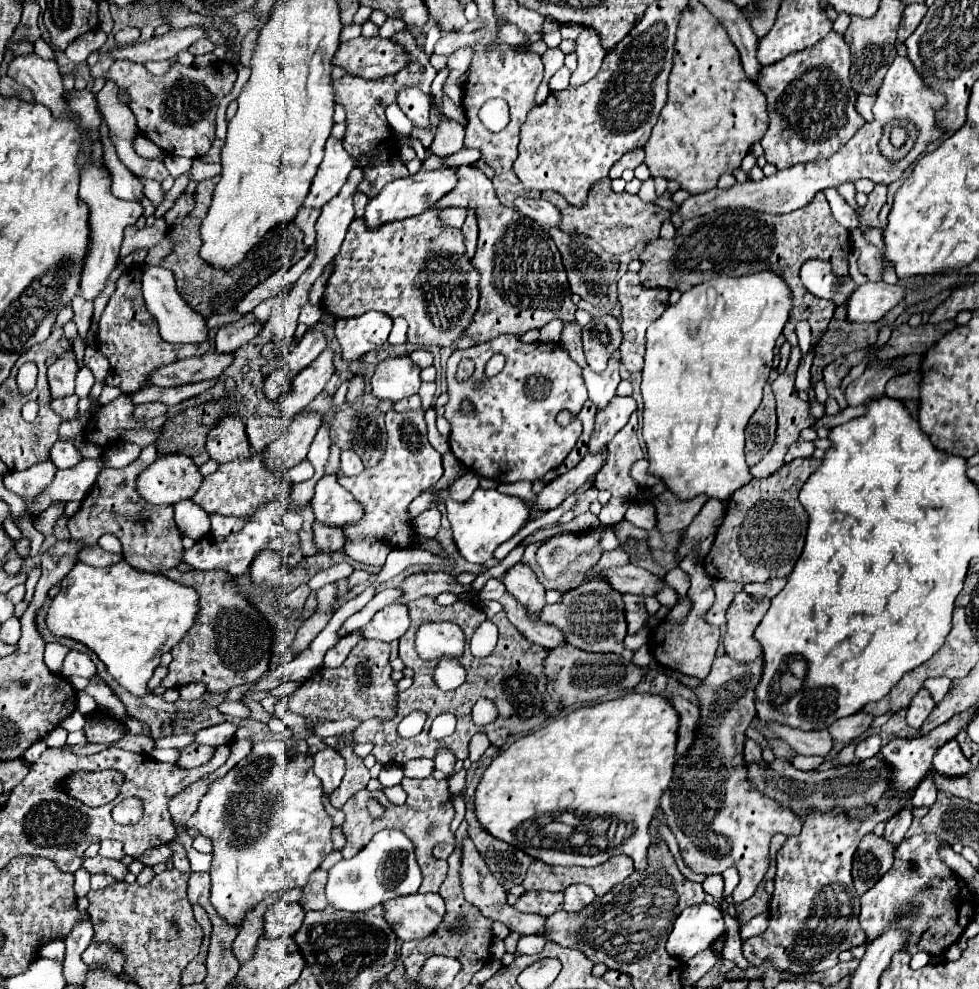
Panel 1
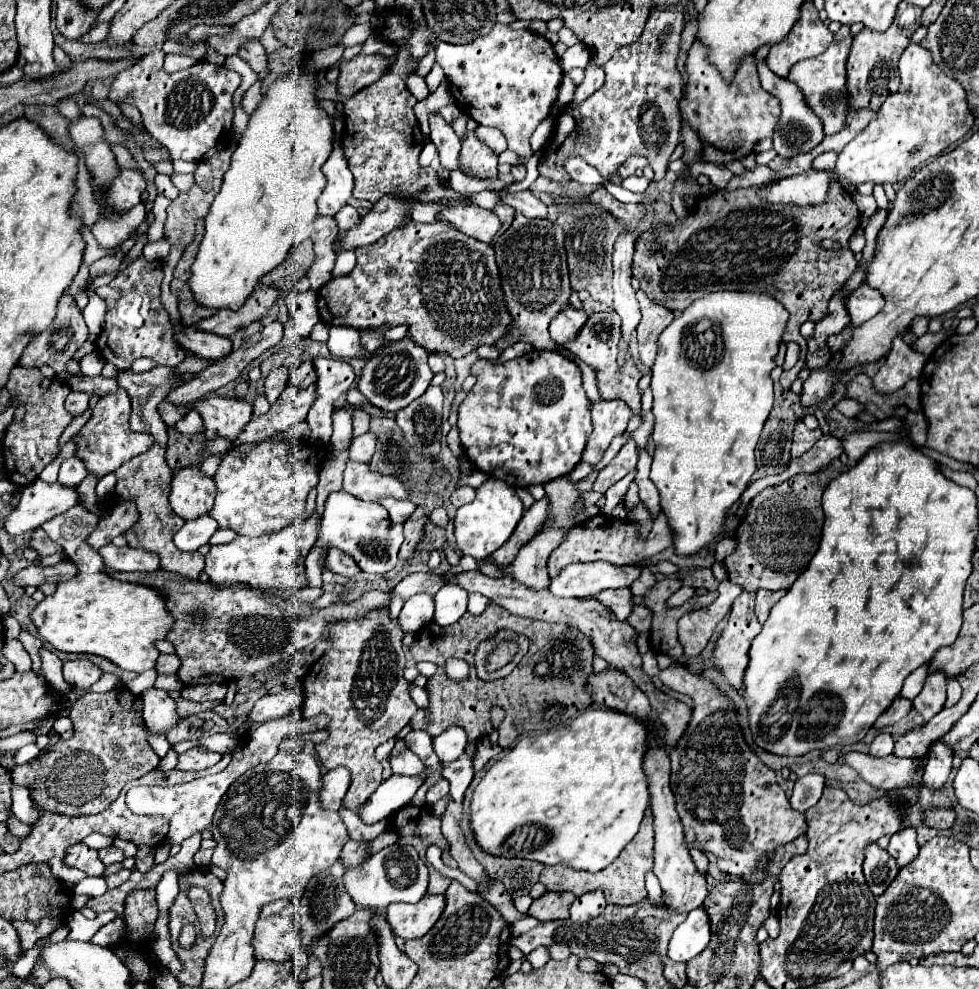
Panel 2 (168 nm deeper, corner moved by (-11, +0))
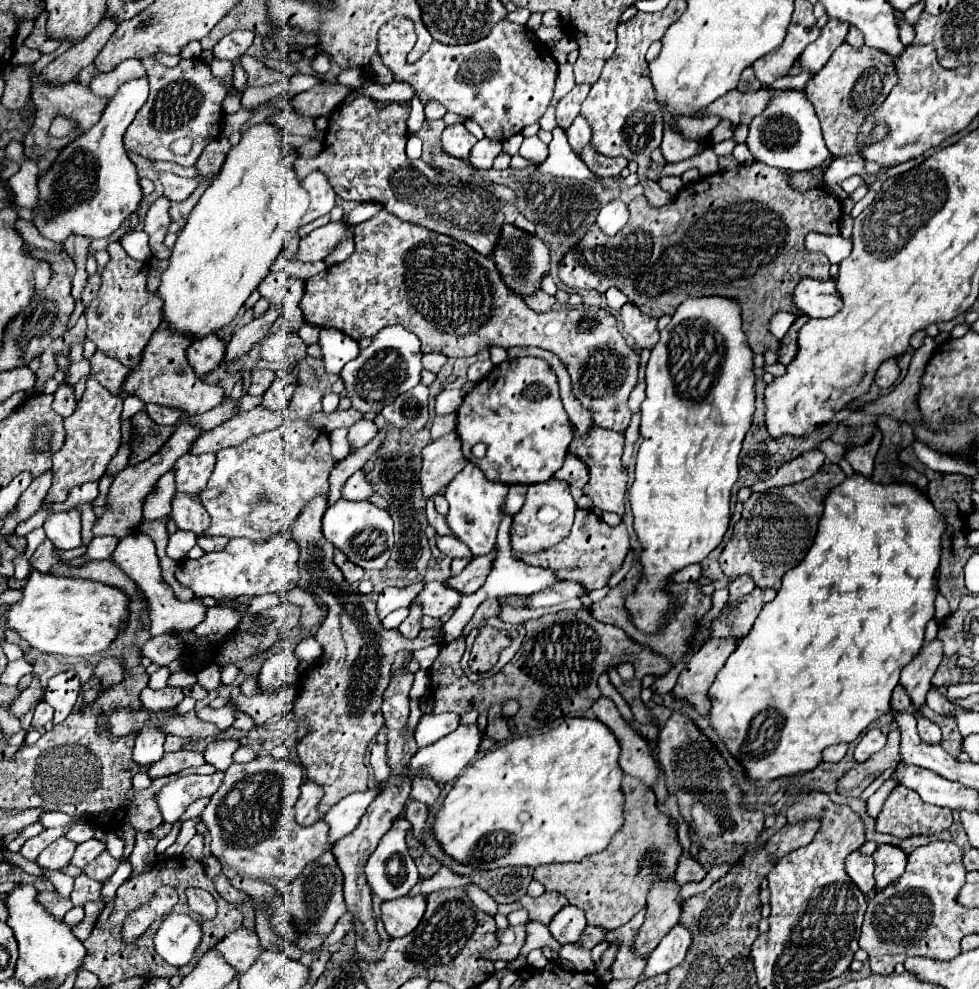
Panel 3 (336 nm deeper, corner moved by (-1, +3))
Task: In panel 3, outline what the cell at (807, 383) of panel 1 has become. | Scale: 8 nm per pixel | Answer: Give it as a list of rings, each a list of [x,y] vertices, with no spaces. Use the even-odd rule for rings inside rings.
[[[797,317],[795,323],[791,325],[787,334],[780,341],[782,347],[779,349],[779,353],[777,353],[777,361],[779,361],[781,365],[787,366],[793,361],[793,357],[795,357],[795,353],[797,353],[798,333],[805,323],[807,323],[807,317]]]

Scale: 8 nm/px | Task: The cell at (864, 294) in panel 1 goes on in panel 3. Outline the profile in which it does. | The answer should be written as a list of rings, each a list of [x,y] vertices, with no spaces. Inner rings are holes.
[[[805,277],[795,287],[793,305],[797,305],[797,311],[809,319],[825,319],[835,315],[843,303],[833,281],[817,281]]]

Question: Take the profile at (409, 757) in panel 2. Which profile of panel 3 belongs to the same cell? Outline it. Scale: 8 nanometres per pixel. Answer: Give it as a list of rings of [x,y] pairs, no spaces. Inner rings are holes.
[[[375,743],[371,747],[371,757],[369,757],[369,763],[371,763],[371,769],[375,771],[375,781],[381,783],[383,779],[387,779],[389,775],[389,769],[387,769],[387,745],[379,745]]]

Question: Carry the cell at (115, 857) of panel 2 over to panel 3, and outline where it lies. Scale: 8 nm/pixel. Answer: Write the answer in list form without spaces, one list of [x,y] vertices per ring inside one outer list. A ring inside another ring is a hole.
[[[89,839],[89,841],[85,841],[85,843],[79,843],[79,845],[75,847],[75,855],[73,855],[71,863],[73,863],[75,867],[83,869],[83,867],[85,867],[87,863],[91,863],[103,849],[105,849],[105,845],[103,845],[101,841],[97,841],[97,839]]]

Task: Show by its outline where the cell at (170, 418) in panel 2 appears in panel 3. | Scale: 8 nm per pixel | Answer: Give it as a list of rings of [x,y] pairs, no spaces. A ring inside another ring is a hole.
[[[147,405],[145,407],[147,415],[159,423],[159,425],[177,425],[177,421],[183,417],[183,411],[181,409],[173,409],[173,407],[161,407],[161,405]]]

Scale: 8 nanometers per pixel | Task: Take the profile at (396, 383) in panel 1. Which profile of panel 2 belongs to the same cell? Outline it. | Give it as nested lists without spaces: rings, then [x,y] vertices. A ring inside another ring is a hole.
[[[409,336],[403,340],[391,342],[387,348],[379,350],[369,358],[369,362],[361,372],[361,380],[357,388],[373,406],[385,408],[389,412],[397,412],[405,408],[409,402],[413,402],[415,398],[419,398],[421,394],[425,394],[425,390],[429,388],[433,372],[427,366],[427,356],[429,352],[425,352],[425,348],[415,344]]]

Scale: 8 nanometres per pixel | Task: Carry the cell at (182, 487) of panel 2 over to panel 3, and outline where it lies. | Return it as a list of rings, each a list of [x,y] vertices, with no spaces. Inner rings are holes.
[[[175,495],[173,497],[173,511],[171,511],[171,519],[177,523],[177,527],[181,531],[191,531],[197,537],[205,535],[207,525],[209,525],[209,515],[203,509],[201,501],[197,497],[191,495]]]

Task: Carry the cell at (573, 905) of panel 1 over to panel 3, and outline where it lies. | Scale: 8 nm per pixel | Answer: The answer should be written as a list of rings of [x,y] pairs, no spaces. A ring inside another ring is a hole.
[[[573,905],[563,907],[553,921],[549,923],[549,933],[553,935],[553,939],[559,945],[567,945],[567,943],[575,943],[579,941],[579,937],[583,935],[585,929],[585,915],[583,909],[577,909]]]

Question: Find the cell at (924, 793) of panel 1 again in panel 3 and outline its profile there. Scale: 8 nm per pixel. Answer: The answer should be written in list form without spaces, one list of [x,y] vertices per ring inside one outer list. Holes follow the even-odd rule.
[[[919,709],[913,713],[913,717],[917,719],[917,729],[919,729],[919,735],[925,743],[939,743],[941,741],[941,729],[935,723],[931,723],[929,719],[925,719]]]

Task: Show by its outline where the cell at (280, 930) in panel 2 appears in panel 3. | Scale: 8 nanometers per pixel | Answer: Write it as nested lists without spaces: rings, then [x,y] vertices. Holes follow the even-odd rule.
[[[237,929],[233,933],[229,933],[223,941],[219,941],[215,945],[215,949],[221,953],[221,957],[237,971],[243,973],[249,969],[249,965],[253,965],[253,961],[257,961],[257,957],[261,955],[261,945],[259,945],[259,937],[257,933],[251,933],[247,929]]]

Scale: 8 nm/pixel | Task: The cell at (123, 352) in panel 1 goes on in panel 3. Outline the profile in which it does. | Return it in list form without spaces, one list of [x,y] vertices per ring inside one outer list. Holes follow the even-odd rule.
[[[109,243],[107,247],[109,263],[101,273],[101,289],[97,297],[87,307],[87,337],[97,345],[99,351],[113,359],[119,359],[125,367],[133,369],[141,361],[141,353],[151,339],[153,331],[159,327],[159,307],[161,299],[147,293],[147,263],[131,259],[121,243]]]

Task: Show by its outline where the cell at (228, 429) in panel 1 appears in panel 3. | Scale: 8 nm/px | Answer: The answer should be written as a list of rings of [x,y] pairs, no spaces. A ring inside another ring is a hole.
[[[159,329],[153,333],[151,341],[143,349],[139,367],[131,369],[127,381],[123,381],[123,395],[137,395],[143,403],[157,403],[165,407],[175,407],[191,415],[201,415],[223,401],[223,389],[219,385],[209,385],[201,381],[189,367],[185,359],[185,349],[193,341],[185,335],[171,333],[167,329]]]

